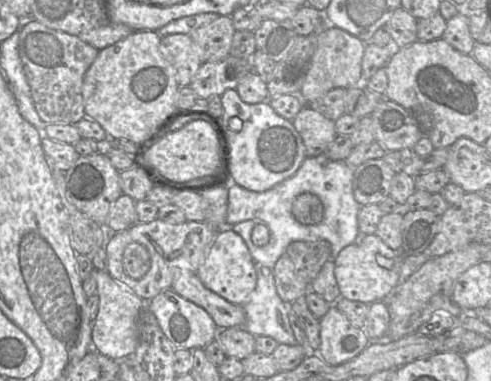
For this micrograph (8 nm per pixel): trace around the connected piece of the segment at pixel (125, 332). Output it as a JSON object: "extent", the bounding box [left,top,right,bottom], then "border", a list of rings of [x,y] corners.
{"extent":[92,270,144,361],"border":[[[99,270],[96,281],[99,308],[92,324],[92,346],[97,353],[121,361],[132,354],[138,345],[139,312],[144,301],[127,287],[117,283],[107,271]]]}

